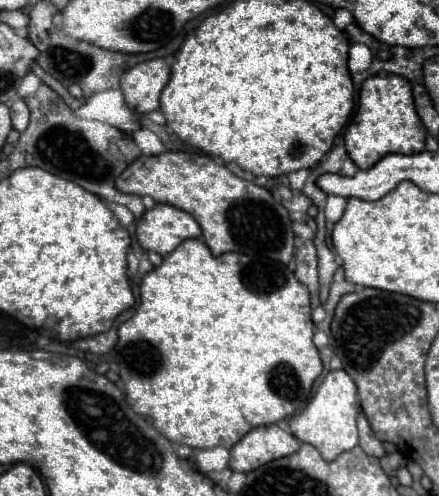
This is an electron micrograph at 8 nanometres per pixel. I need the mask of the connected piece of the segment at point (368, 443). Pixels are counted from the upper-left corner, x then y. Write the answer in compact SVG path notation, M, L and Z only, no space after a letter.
M360 412L360 416L358 416L358 432L360 432L360 448L362 448L368 456L382 458L382 456L386 454L382 442L374 436L368 420L364 418L364 412Z

